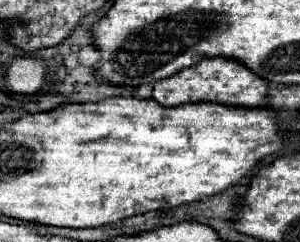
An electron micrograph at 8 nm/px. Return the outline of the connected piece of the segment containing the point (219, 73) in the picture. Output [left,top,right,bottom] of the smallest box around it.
[151,57,267,107]

